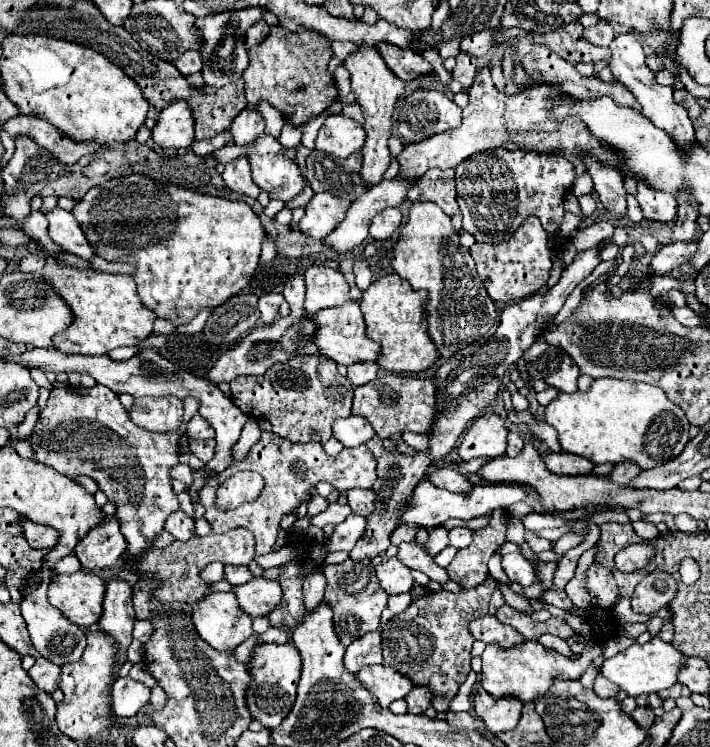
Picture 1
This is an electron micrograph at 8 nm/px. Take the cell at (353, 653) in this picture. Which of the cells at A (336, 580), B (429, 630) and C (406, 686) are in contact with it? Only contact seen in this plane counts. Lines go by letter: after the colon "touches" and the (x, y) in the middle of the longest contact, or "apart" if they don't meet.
A: touches (360, 636)
B: touches (381, 646)
C: touches (368, 667)

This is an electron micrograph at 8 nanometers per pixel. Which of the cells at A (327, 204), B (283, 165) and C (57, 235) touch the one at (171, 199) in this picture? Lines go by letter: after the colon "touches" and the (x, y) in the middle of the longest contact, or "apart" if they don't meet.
A: apart
B: apart
C: touches (84, 232)

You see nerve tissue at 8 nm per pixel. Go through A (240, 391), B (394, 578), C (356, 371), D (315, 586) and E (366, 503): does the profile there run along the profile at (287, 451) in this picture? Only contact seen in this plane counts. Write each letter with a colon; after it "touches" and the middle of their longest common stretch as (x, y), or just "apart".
A: touches (295, 442)
B: apart
C: apart
D: apart
E: touches (357, 487)

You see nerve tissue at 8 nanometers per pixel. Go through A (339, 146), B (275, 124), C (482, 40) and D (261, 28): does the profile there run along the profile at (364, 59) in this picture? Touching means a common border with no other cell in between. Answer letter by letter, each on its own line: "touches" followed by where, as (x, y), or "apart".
A: touches (365, 137)
B: apart
C: apart
D: apart

